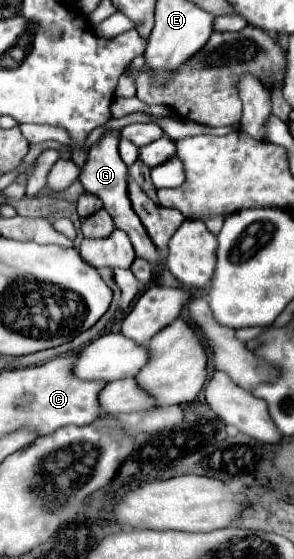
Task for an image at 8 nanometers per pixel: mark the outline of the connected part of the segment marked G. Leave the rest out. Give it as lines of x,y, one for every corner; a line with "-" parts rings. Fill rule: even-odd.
111,131
111,135
103,135
101,141
89,149
87,161
85,161
85,165
83,165
85,169
81,171
79,181
83,183
83,187
85,187
87,193
91,193
91,195
95,195
95,197
99,197
99,199
103,201
103,209
113,217
117,229
123,229
123,231
129,235
129,239
131,239
131,243
133,243
133,247
135,247
135,251
137,251
137,257
143,257
143,259
151,261
151,265
155,265
155,267
161,269
157,283
165,283
165,285
169,285
169,287
181,287
181,283
179,283
177,279
173,279
171,273
165,269
163,259
161,259
157,247
151,243
151,239
149,239
149,235
147,235
143,223
139,221
137,213
135,213
133,207
131,207
129,193
127,193
129,173
127,173
127,165
125,165
125,163
121,161
121,157
119,157
117,143
119,143
119,131

